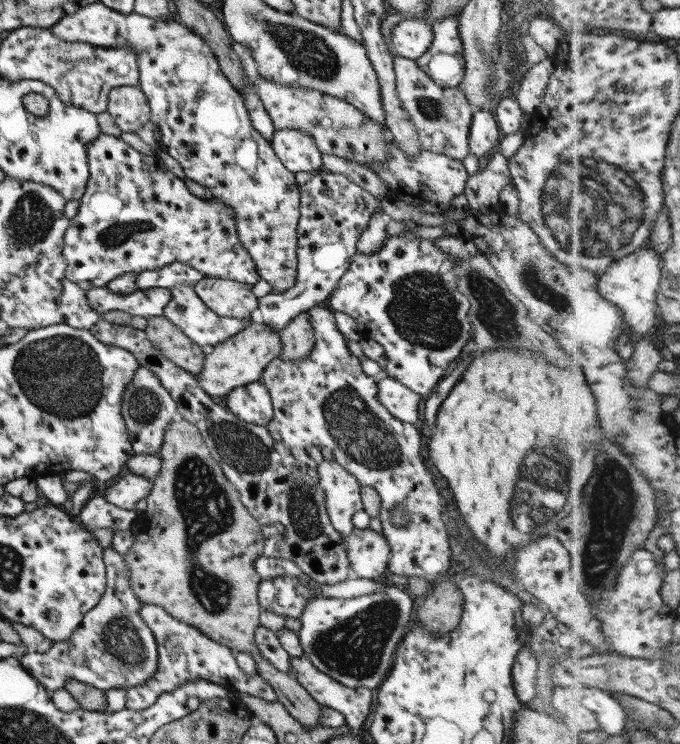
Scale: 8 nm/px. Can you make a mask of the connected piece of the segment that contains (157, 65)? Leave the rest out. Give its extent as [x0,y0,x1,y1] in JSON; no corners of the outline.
[48,1,299,293]

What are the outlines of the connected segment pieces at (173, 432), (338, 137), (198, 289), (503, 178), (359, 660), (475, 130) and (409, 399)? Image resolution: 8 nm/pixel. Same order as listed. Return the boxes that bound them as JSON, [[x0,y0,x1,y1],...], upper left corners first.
[[123,417,320,726],[252,78,390,166],[192,278,258,318],[463,154,510,210],[296,583,415,691],[467,108,501,159],[376,377,421,424]]

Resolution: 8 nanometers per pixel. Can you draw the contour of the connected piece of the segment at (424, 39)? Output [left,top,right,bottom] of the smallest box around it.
[390,18,431,61]

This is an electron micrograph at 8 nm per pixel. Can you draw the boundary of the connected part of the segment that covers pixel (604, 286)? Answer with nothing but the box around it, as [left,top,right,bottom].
[598,245,664,336]

